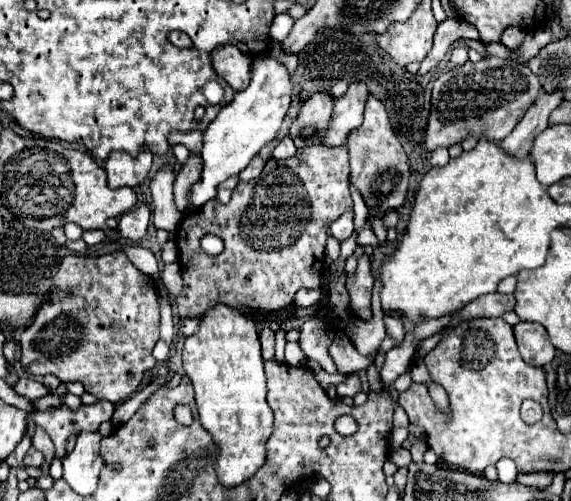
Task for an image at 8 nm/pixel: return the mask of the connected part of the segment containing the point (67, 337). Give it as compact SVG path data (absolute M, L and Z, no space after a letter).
M110 252L102 256L70 254L62 260L60 270L52 278L48 302L40 306L34 322L20 338L20 362L30 374L52 374L62 382L82 382L86 392L92 392L100 400L118 404L138 392L144 372L154 368L156 360L152 358L152 348L160 338L158 326L160 304L156 280L140 272L124 252Z

